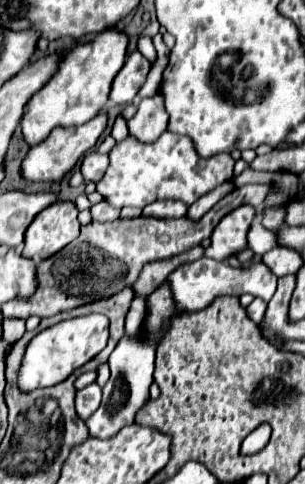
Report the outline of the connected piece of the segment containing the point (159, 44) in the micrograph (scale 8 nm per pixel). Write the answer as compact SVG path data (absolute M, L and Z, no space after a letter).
M161 33L153 37L153 43L155 43L157 59L155 59L155 63L153 63L151 71L149 71L149 77L147 77L145 85L141 87L141 91L139 91L139 95L137 95L139 99L143 99L143 97L153 97L153 95L155 95L155 93L159 91L159 87L161 87L161 77L163 77L163 69L167 67L167 57L169 57L169 49L165 47Z

